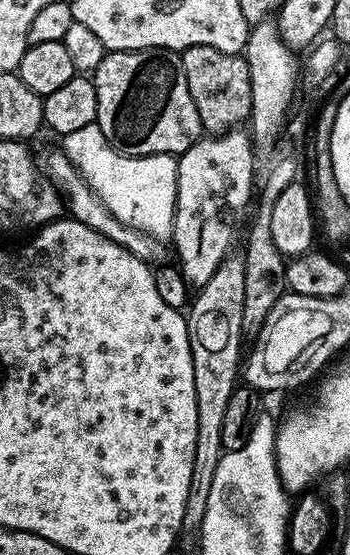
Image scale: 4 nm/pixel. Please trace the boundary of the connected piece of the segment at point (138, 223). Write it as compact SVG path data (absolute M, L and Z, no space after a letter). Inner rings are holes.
M97 122L65 135L60 147L82 180L96 192L103 205L112 213L112 217L122 220L124 225L132 229L163 241L173 236L178 184L178 161L175 156L124 155L106 140Z

